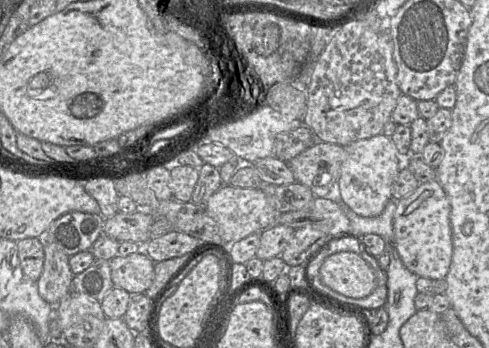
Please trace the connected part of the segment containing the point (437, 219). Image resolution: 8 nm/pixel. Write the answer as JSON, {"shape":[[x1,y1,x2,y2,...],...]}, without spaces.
{"shape":[[437,179,420,184,410,195,396,202,394,214,395,248,402,263,418,277,445,280,452,253,450,201]]}

